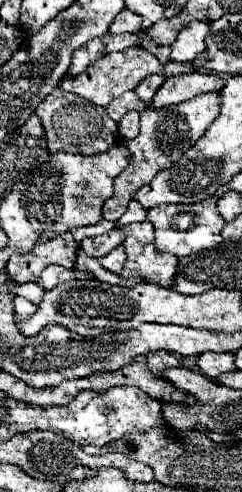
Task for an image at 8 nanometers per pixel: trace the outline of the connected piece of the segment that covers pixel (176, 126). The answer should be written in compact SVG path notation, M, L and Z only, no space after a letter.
M205 93L205 95L199 95L199 97L179 103L179 105L171 105L165 109L147 107L143 113L139 113L141 115L139 135L131 141L125 141L127 149L131 151L131 161L125 167L125 171L121 171L121 175L115 177L115 193L111 199L105 201L103 217L117 223L117 219L127 211L127 205L133 199L135 191L141 185L151 183L151 179L159 171L175 165L183 157L183 153L203 137L207 127L217 119L219 107L221 107L219 93Z

